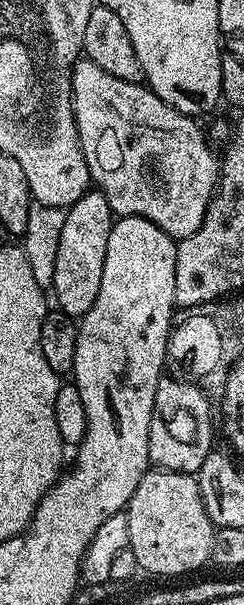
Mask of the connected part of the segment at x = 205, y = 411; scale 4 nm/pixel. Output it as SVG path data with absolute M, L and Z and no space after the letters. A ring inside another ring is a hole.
M161 377L158 388L154 392L154 412L150 416L150 440L148 441L148 460L153 467L161 470L173 470L179 474L195 475L202 468L202 460L214 449L212 443L212 418L214 422L214 406L208 403L209 395L199 386L179 377Z

